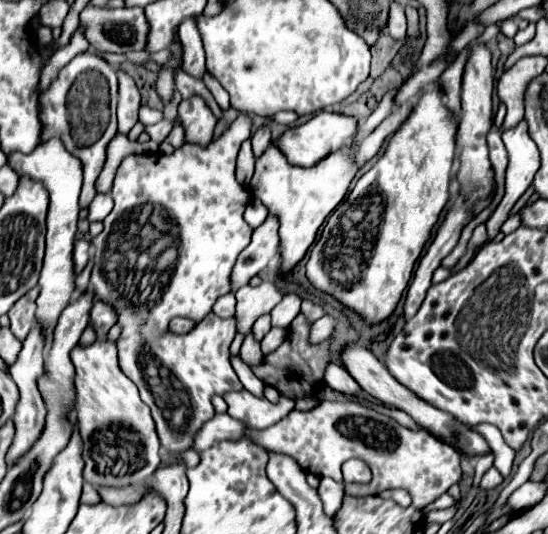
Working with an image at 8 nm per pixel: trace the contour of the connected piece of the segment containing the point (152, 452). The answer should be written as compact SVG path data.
M97 337L91 345L75 345L71 361L75 365L75 409L85 441L85 481L113 487L141 485L161 465L161 445L137 385L119 369L115 341Z

